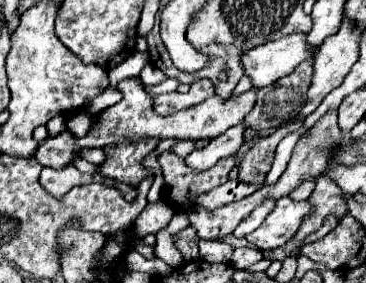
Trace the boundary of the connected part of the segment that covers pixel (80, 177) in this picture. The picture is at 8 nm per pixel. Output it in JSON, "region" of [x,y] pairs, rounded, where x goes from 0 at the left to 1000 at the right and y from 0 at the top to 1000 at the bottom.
{"region":[[[178,587],[178,594],[117,594],[112,601],[112,657],[145,686],[145,693],[172,693],[189,678],[189,664],[232,650],[232,636],[254,636],[254,615],[227,615],[205,587]]]}

